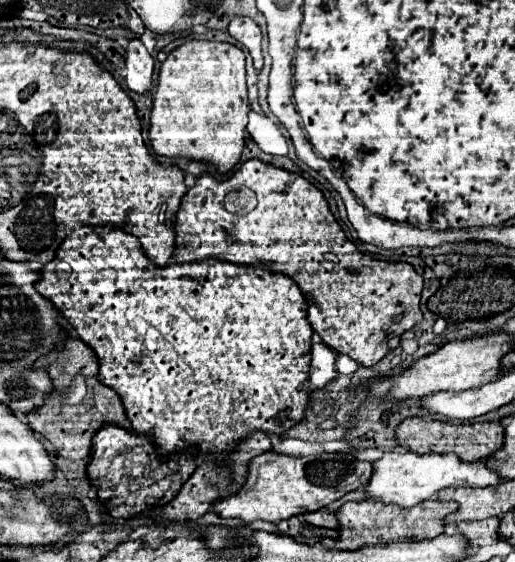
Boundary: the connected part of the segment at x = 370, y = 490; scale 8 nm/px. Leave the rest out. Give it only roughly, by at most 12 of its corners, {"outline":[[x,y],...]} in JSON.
{"outline":[[385,452],[363,492],[403,508],[449,486],[495,486],[483,462]]}

